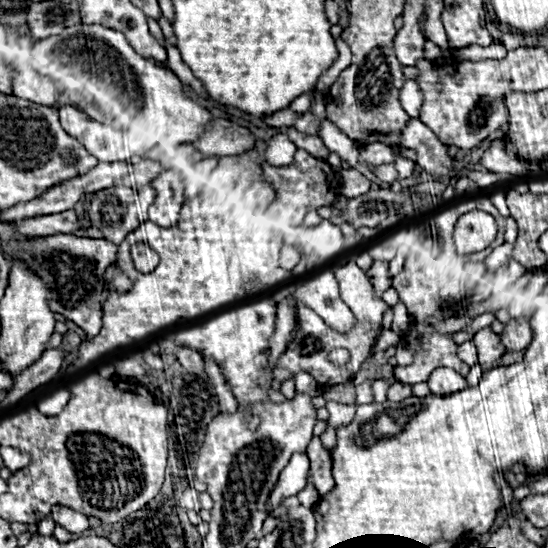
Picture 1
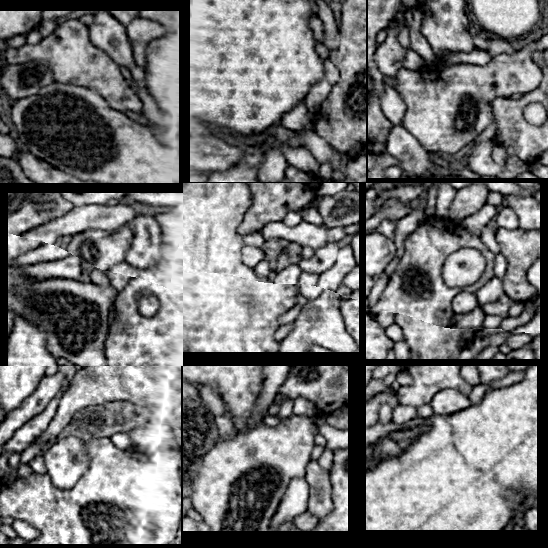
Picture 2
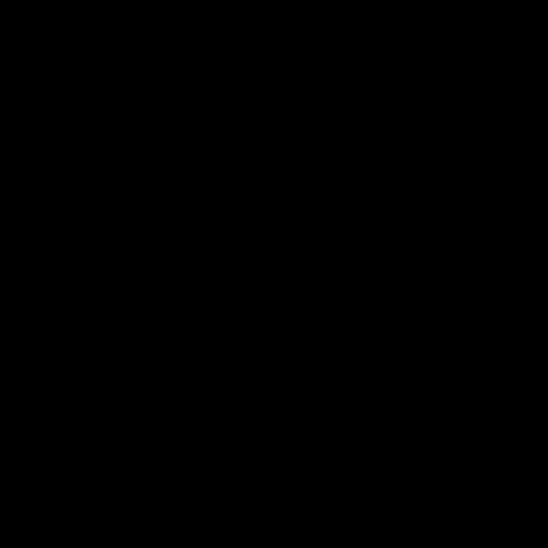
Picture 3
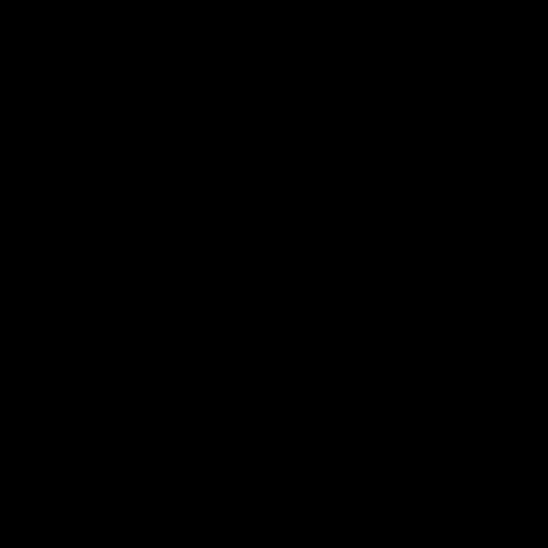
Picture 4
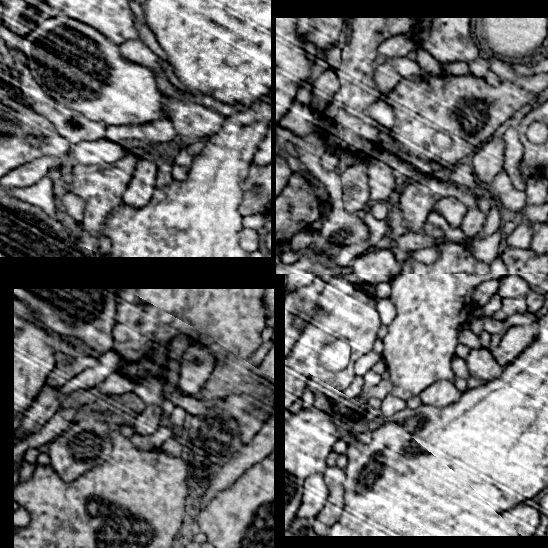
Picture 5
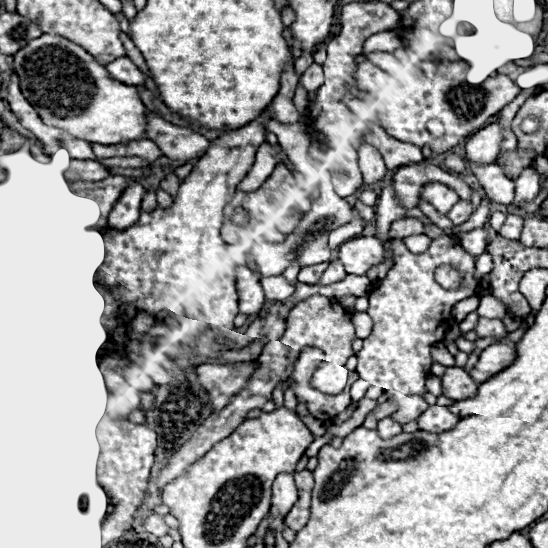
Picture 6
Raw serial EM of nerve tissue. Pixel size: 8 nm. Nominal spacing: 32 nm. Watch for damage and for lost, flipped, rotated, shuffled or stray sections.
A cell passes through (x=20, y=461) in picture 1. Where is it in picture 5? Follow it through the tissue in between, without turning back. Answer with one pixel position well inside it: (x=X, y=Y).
(x=20, y=518)

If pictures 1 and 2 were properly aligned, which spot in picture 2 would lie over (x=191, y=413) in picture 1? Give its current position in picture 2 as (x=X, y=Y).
(x=189, y=446)

